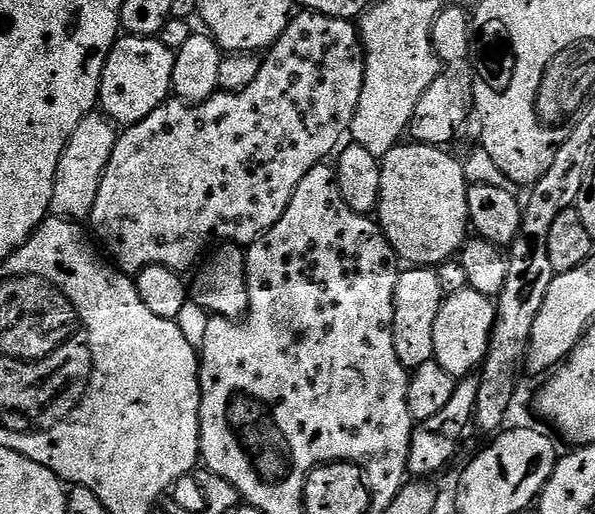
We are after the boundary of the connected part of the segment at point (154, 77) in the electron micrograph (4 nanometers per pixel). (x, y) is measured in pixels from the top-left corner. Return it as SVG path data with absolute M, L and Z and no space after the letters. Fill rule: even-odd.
M120 36L109 51L105 71L99 80L98 108L119 127L136 125L145 115L153 115L153 111L172 96L174 62L175 50L167 47L158 36Z

